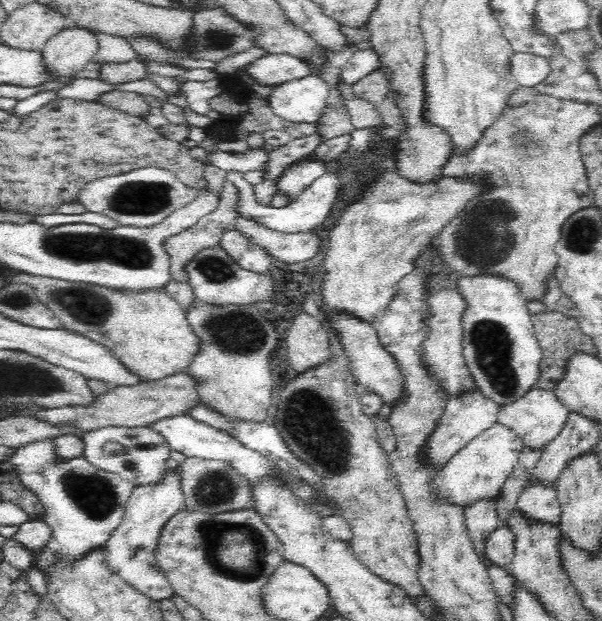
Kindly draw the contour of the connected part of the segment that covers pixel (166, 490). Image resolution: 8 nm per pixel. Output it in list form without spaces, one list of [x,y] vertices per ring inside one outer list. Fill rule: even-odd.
[[[180,466],[177,469],[167,468],[161,481],[144,483],[133,488],[125,506],[122,522],[114,529],[105,545],[106,563],[110,570],[155,602],[172,599],[175,594],[172,585],[158,566],[155,550],[162,527],[184,507],[184,491],[180,483],[179,468]]]

